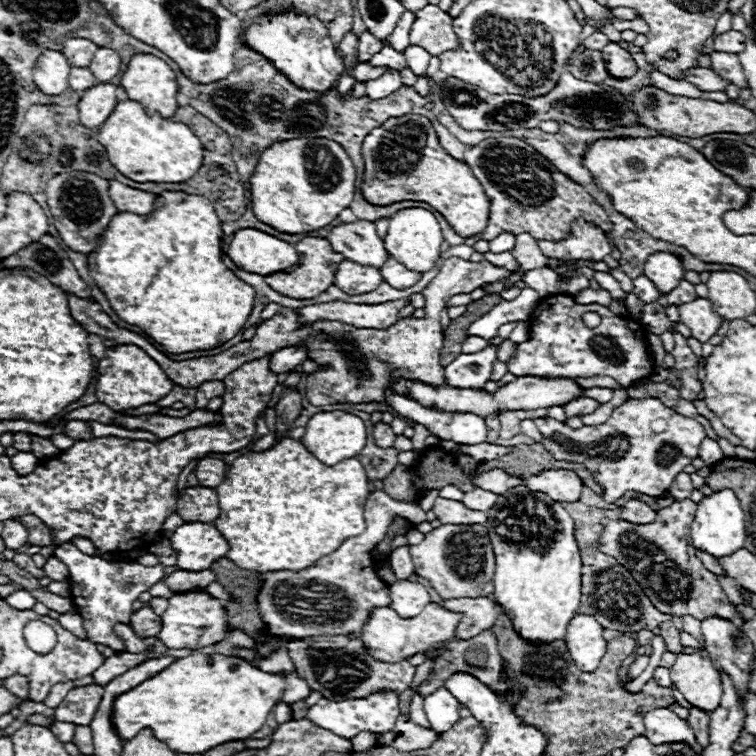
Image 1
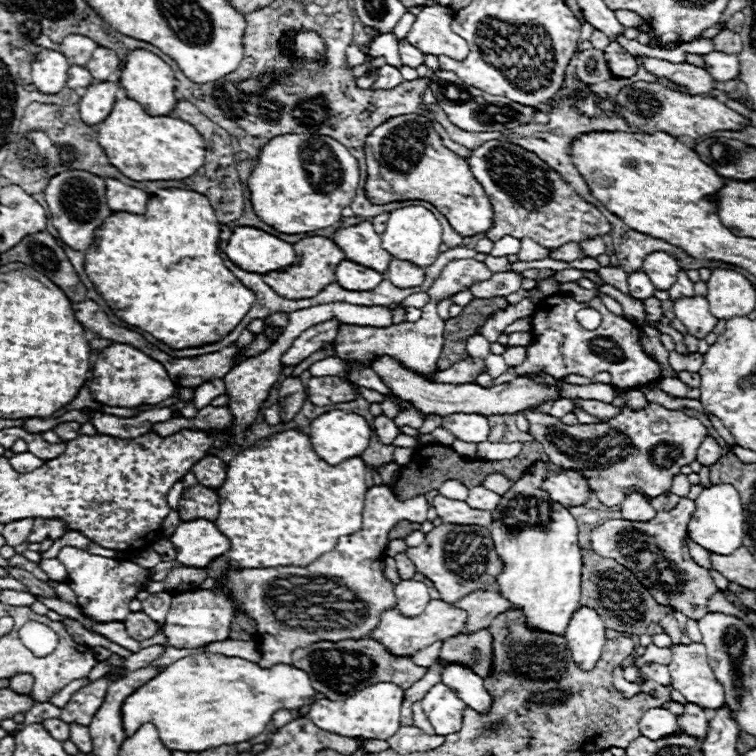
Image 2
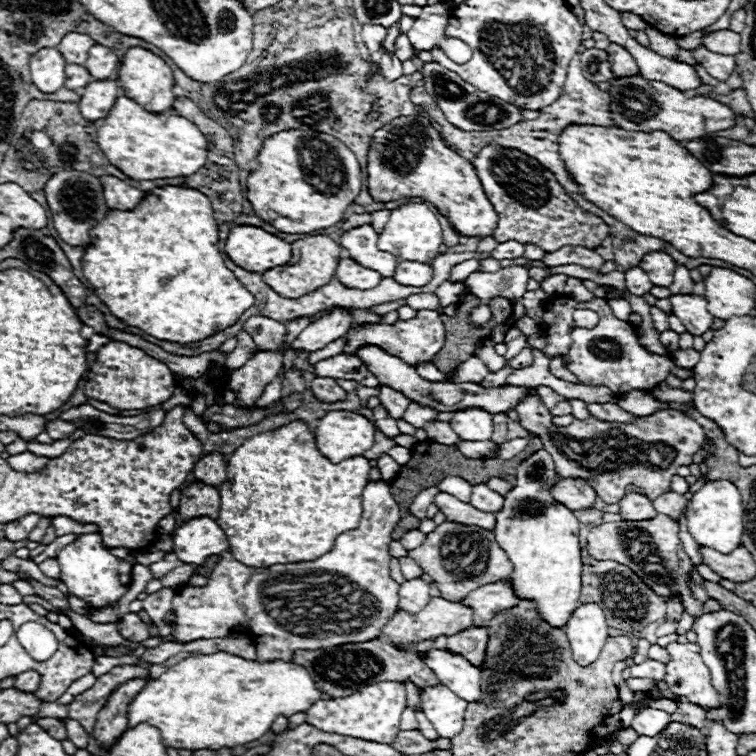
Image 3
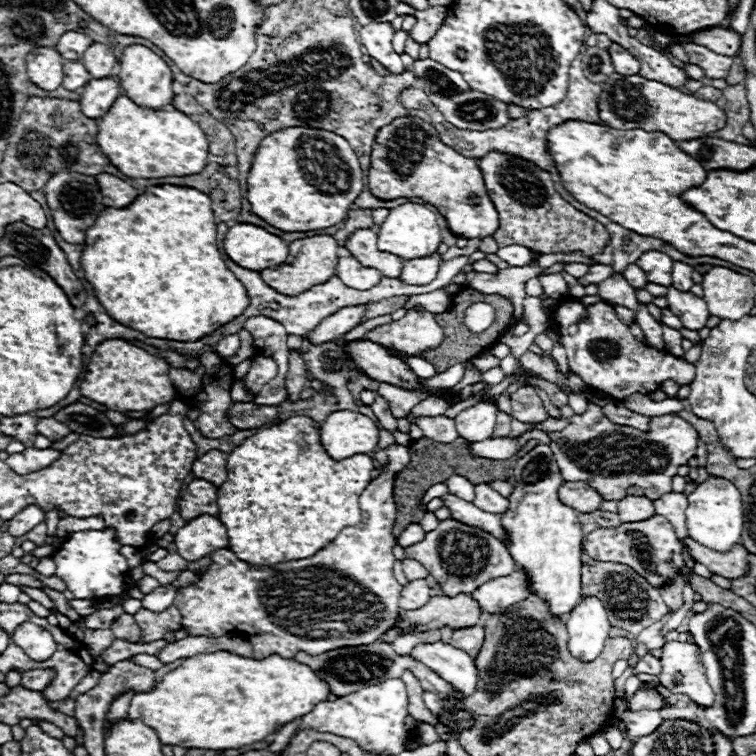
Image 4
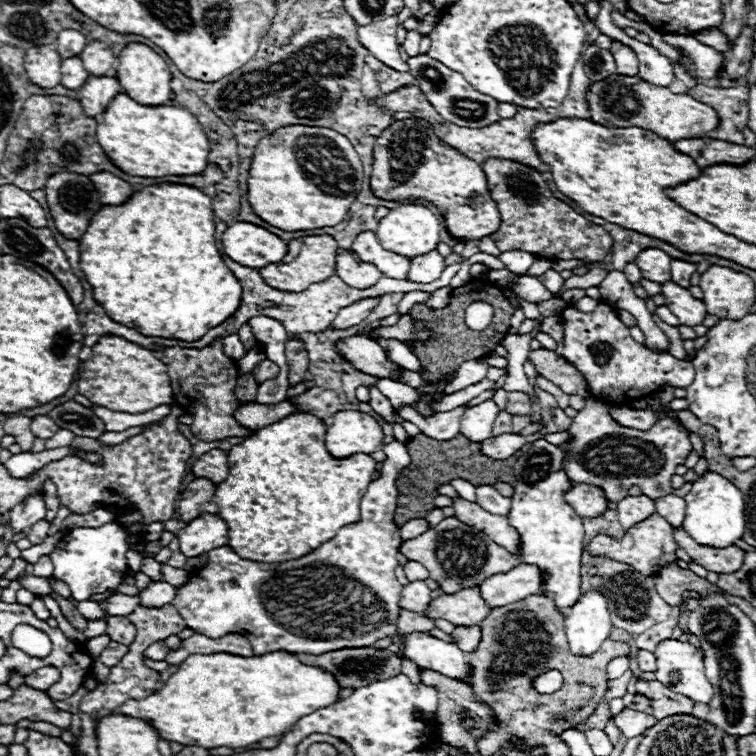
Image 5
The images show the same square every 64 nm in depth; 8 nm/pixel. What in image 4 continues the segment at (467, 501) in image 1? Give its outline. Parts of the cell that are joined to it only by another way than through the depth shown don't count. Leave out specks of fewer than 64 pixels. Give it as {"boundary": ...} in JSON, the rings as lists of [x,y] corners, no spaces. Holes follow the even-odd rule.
{"boundary":[[[476,484],[474,486],[474,506],[492,514],[504,514],[508,510],[508,498],[500,496],[490,484]]]}

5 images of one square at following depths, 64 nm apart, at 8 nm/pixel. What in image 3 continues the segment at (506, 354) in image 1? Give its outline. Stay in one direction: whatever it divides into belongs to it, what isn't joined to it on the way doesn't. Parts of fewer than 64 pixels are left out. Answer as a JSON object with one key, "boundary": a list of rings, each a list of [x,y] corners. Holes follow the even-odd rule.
{"boundary":[[[522,348],[520,354],[516,354],[516,356],[508,362],[508,366],[510,366],[510,368],[526,368],[526,366],[532,364],[532,360],[534,360],[534,356],[532,356],[530,348]]]}

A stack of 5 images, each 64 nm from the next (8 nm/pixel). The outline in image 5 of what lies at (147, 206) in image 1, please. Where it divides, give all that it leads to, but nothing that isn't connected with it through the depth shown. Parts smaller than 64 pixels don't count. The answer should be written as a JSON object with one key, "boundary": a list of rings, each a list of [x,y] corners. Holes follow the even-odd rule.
{"boundary":[[[96,172],[90,176],[90,180],[96,186],[102,204],[120,206],[134,194],[134,188],[128,182],[110,172]]]}

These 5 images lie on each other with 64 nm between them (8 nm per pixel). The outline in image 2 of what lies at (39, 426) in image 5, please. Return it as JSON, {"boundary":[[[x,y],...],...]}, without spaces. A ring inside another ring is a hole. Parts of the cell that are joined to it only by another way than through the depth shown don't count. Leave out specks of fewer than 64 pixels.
{"boundary":[[[66,422],[66,424],[60,424],[60,426],[54,428],[54,432],[56,432],[60,438],[64,438],[64,440],[74,440],[74,438],[78,438],[78,436],[80,436],[78,430],[80,430],[80,424],[78,424],[78,422]]]}

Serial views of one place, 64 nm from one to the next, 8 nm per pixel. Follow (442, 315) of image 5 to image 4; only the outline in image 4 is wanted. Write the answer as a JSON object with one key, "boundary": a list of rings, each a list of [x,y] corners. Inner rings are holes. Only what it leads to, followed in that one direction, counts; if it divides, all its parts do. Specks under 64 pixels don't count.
{"boundary":[[[464,288],[462,292],[458,292],[458,294],[454,296],[454,300],[452,300],[452,312],[436,314],[436,320],[438,320],[438,324],[440,324],[442,330],[444,330],[444,340],[442,340],[442,344],[440,344],[436,350],[430,350],[430,352],[422,354],[422,358],[428,360],[428,362],[432,362],[438,372],[444,372],[444,370],[448,370],[450,366],[454,366],[454,364],[458,364],[458,362],[466,362],[466,360],[478,356],[484,348],[490,348],[494,342],[498,342],[498,338],[506,332],[508,324],[512,324],[512,312],[514,312],[514,308],[512,308],[510,300],[506,300],[506,298],[498,296],[498,294],[482,296],[480,292],[476,292],[476,290],[472,290],[472,288]],[[480,300],[486,300],[488,304],[494,306],[494,310],[496,310],[496,320],[494,320],[492,326],[490,326],[488,330],[484,330],[482,334],[474,334],[474,332],[470,332],[470,330],[466,328],[466,324],[464,324],[464,314],[466,314],[466,308],[468,308],[472,302],[480,302]]]}

